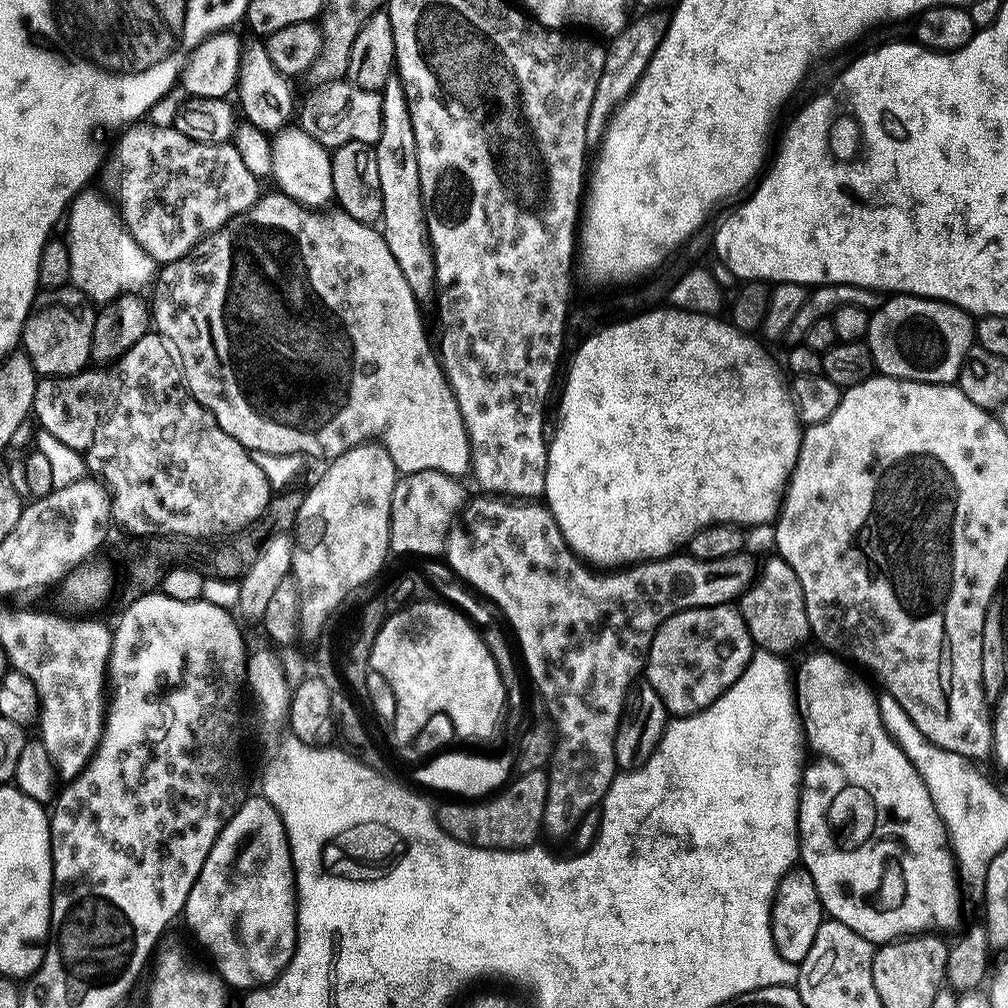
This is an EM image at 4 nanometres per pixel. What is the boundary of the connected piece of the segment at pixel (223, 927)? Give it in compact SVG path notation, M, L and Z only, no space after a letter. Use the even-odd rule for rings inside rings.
M256 794L245 800L231 819L228 820L228 825L225 826L222 835L214 842L214 846L194 882L190 894L186 898L182 916L183 919L188 919L188 928L196 935L197 942L212 955L213 962L211 961L211 963L229 989L255 990L261 986L274 983L283 974L296 949L296 874L292 870L292 849L288 846L288 835L284 832L282 818L274 810L271 802L264 799L263 795Z

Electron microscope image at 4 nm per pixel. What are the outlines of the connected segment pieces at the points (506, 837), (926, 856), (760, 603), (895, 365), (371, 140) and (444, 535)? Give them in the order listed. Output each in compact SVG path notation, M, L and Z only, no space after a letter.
M521 772L507 786L501 787L495 794L481 799L479 802L456 802L460 804L444 804L435 809L434 815L447 836L463 844L475 848L489 848L499 852L519 852L521 848L531 848L542 836L544 828L544 811L546 810L546 794L548 793L548 773Z
M817 651L817 656L812 656L800 668L800 680L798 676L798 692L801 697L808 699L808 716L806 712L806 730L810 748L818 755L824 756L817 764L809 763L802 776L802 788L800 793L800 854L799 863L814 878L814 886L818 890L820 904L825 913L831 919L850 926L862 938L866 938L873 944L879 946L890 944L901 938L912 938L917 934L924 934L927 928L935 924L944 924L956 916L960 908L960 892L956 889L956 872L958 865L954 859L954 853L950 847L948 832L944 828L942 818L930 798L930 790L922 782L920 775L914 770L910 758L906 758L904 751L895 744L891 736L884 729L881 722L879 705L876 696L864 685L863 675L855 676L853 669L841 657L827 651Z
M773 558L765 566L763 563L760 575L740 597L738 607L757 649L785 654L784 652L794 651L799 644L806 643L812 636L810 618L806 618L802 582L798 582L798 574L794 574L794 570L785 560Z
M896 294L885 299L880 307L871 313L872 321L868 327L866 343L872 351L872 360L877 373L886 376L897 376L899 380L917 380L927 384L956 384L960 375L960 367L964 361L964 355L974 346L974 320L967 312L963 312L957 304L948 304L945 300L931 300L929 296L910 296L907 294Z
M351 82L327 84L323 87L323 90L316 92L318 93L313 96L312 101L305 106L301 114L300 111L298 114L299 127L303 128L306 134L313 136L320 145L329 150L341 148L343 144L367 144L369 146L375 146L375 144L379 142L382 125L380 92L367 92L366 90L356 87L356 85Z
M438 470L410 472L397 479L392 499L392 525L388 531L393 553L413 552L416 556L432 556L435 552L445 551L449 533L465 507L464 488L460 483L457 477Z

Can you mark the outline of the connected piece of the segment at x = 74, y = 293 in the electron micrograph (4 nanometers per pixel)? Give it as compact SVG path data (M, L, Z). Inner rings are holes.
M75 286L49 288L37 295L34 307L24 323L22 337L23 351L34 366L37 377L73 376L89 367L96 313L97 309Z

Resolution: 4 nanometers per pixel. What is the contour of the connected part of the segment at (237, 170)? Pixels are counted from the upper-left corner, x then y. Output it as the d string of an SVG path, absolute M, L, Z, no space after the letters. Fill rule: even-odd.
M136 122L119 133L116 153L106 160L106 172L116 176L120 183L120 206L118 213L134 242L157 265L163 266L180 260L201 243L205 234L218 231L224 223L239 212L247 212L261 195L258 178L246 170L242 154L238 154L235 143L211 144L186 138L174 126L160 122Z

